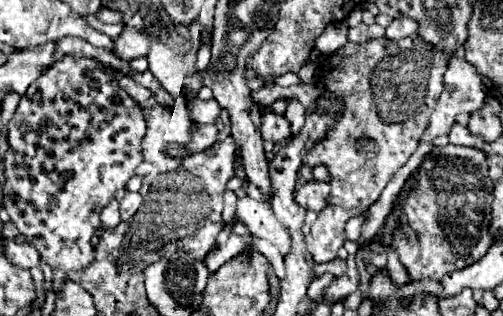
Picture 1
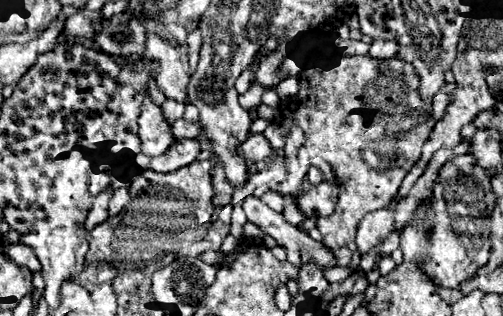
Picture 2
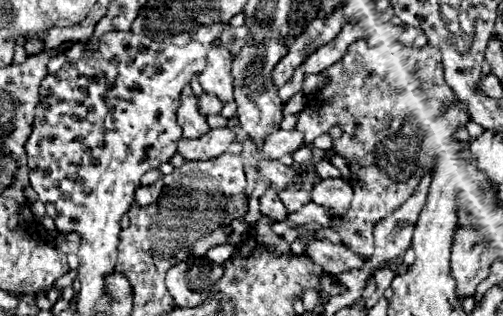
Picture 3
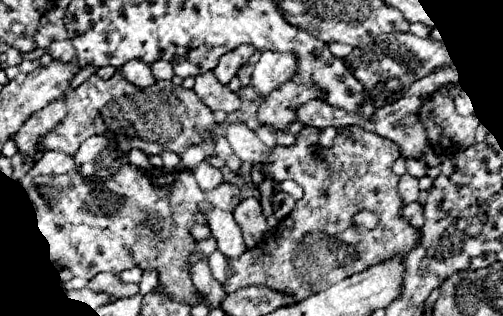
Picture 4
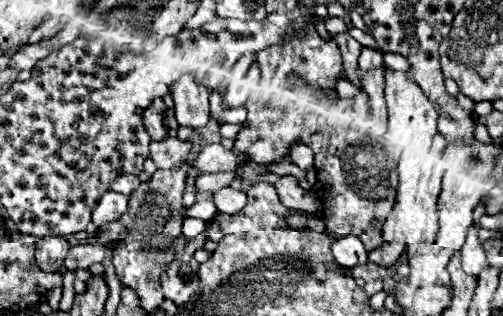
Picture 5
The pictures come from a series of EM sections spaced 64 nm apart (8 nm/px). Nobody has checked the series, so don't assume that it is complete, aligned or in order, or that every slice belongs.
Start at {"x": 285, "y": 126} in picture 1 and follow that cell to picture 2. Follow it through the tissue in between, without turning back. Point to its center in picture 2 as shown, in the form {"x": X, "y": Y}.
{"x": 256, "y": 149}

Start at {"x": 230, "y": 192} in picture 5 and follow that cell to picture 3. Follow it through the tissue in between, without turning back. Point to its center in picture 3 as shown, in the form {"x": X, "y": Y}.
{"x": 270, "y": 205}

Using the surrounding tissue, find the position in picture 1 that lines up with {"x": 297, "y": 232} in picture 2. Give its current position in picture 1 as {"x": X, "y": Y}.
{"x": 289, "y": 226}

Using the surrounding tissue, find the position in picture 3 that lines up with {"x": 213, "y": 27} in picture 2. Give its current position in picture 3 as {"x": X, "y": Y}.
{"x": 254, "y": 16}

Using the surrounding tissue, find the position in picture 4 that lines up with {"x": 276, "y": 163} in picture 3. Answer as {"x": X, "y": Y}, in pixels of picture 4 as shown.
{"x": 242, "y": 162}

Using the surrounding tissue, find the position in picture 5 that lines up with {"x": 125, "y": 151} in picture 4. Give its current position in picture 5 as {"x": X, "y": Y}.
{"x": 193, "y": 262}

